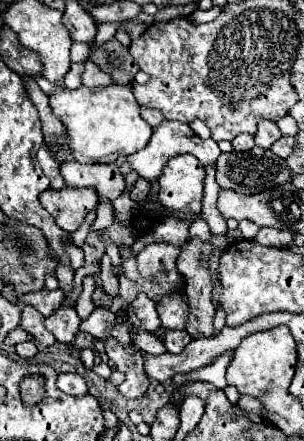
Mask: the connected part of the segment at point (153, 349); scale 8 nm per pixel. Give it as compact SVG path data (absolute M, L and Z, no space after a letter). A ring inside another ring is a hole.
M132 329L130 335L132 335L132 343L134 343L136 347L140 347L142 351L150 353L150 355L164 355L164 353L168 353L168 349L164 347L164 343L162 343L156 335L152 335L152 333L148 333L148 331Z

